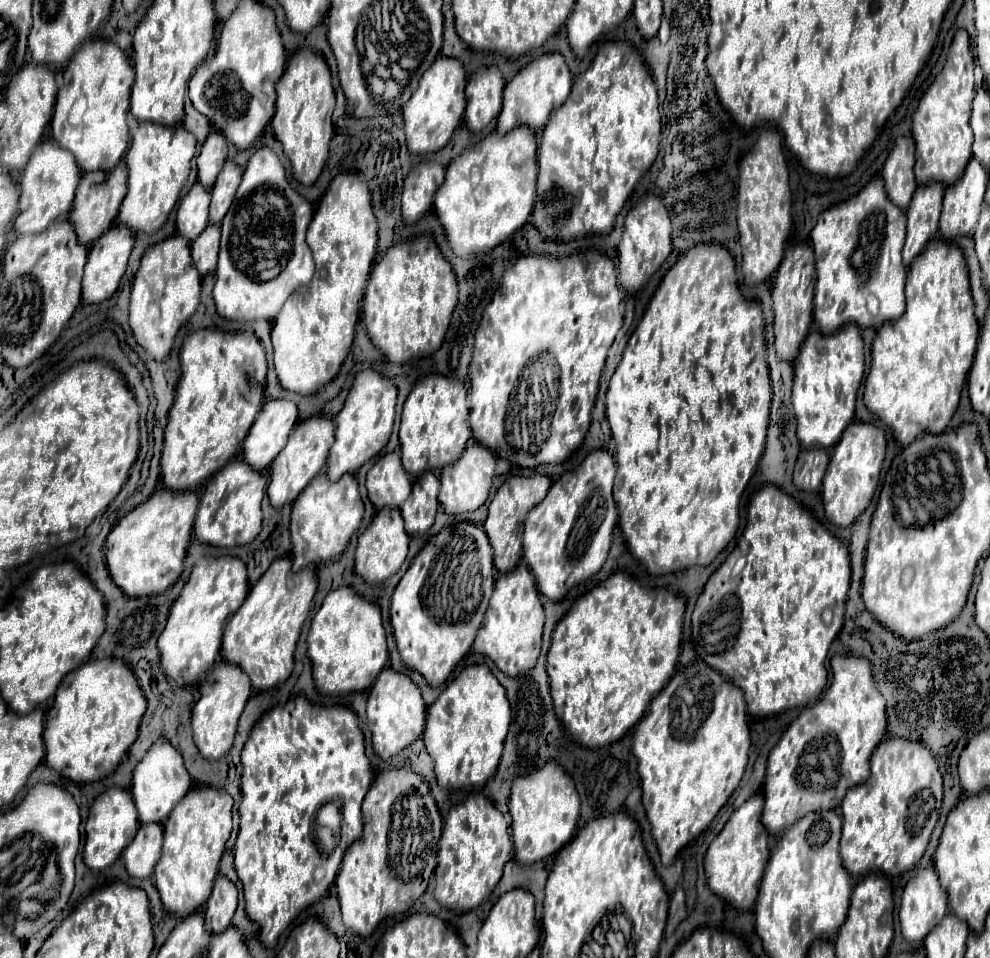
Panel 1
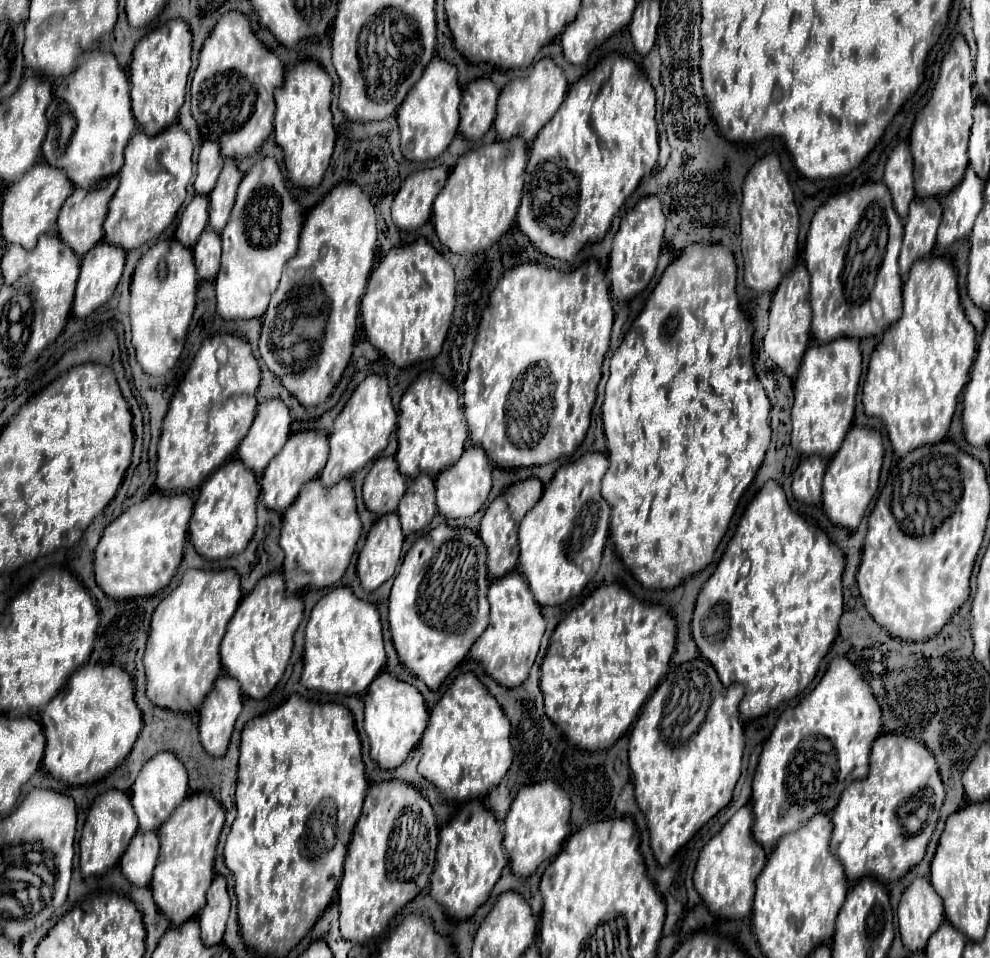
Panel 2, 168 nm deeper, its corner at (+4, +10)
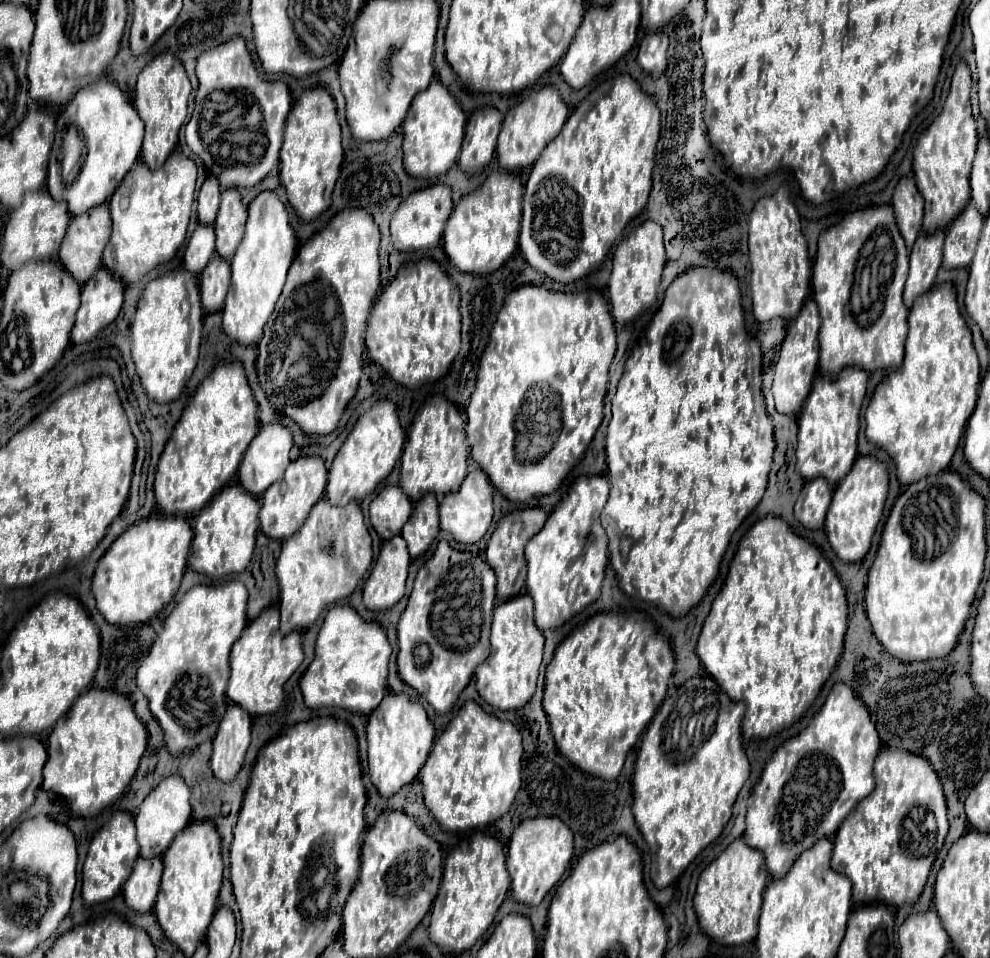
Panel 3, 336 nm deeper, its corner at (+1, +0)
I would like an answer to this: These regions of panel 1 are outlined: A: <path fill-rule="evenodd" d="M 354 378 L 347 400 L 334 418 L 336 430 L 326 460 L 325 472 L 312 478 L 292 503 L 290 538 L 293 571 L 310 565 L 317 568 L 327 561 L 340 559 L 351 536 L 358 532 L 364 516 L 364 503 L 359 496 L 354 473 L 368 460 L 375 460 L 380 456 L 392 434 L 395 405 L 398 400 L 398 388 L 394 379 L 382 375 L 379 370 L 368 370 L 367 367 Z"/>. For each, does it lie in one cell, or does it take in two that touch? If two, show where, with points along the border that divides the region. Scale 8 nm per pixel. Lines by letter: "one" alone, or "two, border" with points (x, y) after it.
A: two, border (325, 472), (325, 475), (330, 480), (335, 480), (346, 472), (353, 474)

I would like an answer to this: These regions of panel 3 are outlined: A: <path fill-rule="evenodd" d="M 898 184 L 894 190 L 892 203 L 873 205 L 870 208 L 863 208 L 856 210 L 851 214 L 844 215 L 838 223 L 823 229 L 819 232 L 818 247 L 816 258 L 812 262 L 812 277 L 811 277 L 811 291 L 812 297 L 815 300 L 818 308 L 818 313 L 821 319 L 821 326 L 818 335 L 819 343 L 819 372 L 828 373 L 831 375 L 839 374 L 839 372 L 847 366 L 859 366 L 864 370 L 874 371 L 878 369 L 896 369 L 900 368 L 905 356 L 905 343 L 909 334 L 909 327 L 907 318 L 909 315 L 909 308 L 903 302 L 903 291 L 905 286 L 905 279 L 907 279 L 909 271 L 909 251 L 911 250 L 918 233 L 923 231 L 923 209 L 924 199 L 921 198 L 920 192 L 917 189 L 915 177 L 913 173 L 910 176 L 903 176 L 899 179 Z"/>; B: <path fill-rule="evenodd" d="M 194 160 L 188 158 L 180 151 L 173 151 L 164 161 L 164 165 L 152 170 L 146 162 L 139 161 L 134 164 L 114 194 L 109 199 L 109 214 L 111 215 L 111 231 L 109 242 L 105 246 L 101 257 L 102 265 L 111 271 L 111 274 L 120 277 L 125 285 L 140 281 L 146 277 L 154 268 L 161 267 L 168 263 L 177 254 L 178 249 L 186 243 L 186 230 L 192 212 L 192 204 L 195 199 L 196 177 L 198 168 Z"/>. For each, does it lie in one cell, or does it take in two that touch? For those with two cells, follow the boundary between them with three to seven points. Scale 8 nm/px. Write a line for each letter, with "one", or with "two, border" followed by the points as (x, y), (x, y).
A: two, border (892, 205), (899, 234), (908, 251)
B: one

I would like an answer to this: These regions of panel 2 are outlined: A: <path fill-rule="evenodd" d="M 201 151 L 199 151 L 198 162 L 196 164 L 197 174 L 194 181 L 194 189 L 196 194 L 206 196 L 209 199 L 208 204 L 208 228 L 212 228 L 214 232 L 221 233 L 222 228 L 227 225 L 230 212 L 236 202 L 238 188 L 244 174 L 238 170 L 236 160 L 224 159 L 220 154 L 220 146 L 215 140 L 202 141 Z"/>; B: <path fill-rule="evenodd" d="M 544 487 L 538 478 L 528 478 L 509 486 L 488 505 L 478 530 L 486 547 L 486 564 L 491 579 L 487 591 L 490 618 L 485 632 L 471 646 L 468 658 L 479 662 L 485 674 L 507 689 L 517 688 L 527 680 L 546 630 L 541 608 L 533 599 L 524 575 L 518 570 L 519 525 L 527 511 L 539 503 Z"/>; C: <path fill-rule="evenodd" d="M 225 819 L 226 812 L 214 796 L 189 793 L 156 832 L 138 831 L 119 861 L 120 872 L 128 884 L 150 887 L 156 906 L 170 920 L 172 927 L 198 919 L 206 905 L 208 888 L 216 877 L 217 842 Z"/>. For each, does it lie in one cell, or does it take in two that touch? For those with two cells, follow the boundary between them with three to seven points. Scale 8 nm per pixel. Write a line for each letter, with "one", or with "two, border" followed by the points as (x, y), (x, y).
A: two, border (225, 159), (217, 178), (208, 197)
B: two, border (517, 569), (510, 570), (501, 577), (491, 580)
C: two, border (156, 832), (159, 841), (159, 851), (149, 885)

